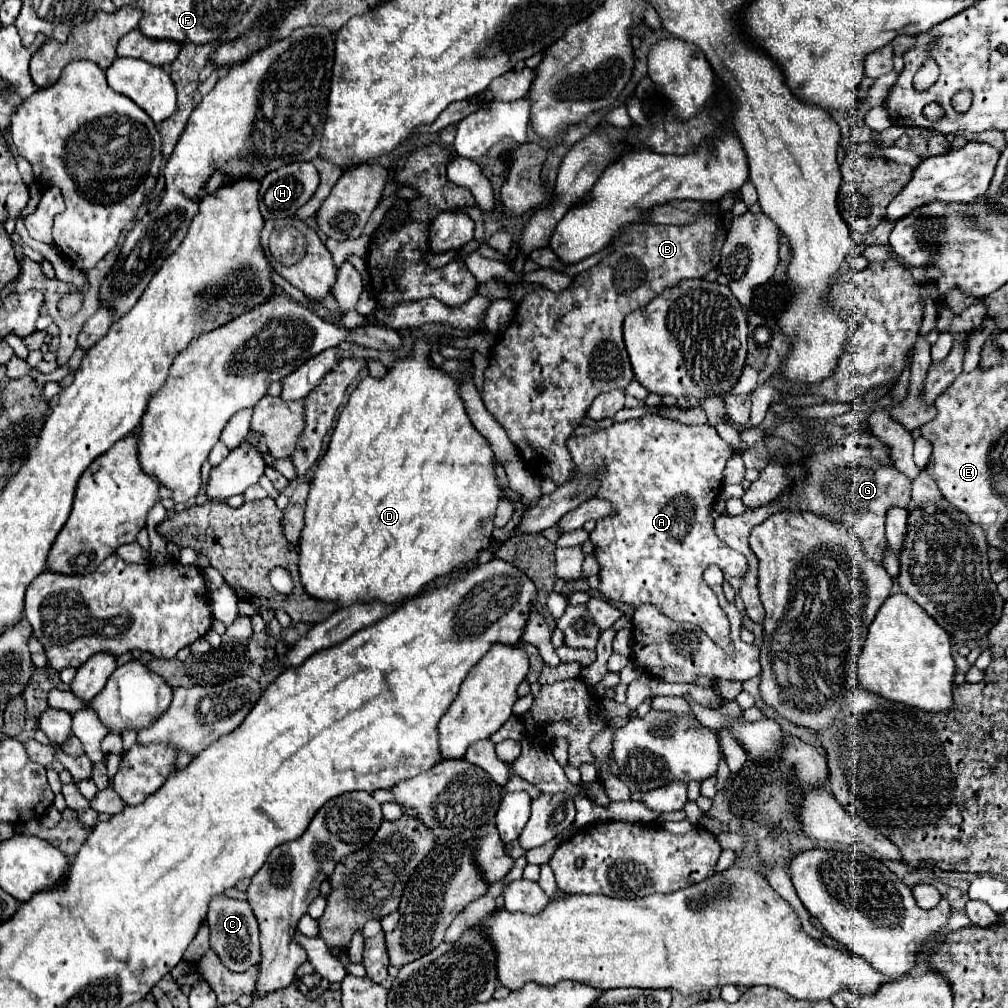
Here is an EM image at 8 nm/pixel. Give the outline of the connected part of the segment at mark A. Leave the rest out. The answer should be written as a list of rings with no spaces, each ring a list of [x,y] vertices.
[[[643,415],[615,423],[607,429],[583,437],[569,437],[567,449],[573,459],[571,481],[591,475],[597,485],[597,499],[611,503],[613,513],[601,517],[591,531],[595,545],[595,559],[599,563],[599,587],[597,591],[609,603],[625,603],[637,609],[639,605],[655,605],[665,617],[677,623],[695,623],[715,643],[729,651],[729,621],[721,611],[717,597],[705,597],[707,587],[703,571],[709,565],[719,565],[727,575],[745,575],[749,569],[747,559],[721,543],[713,531],[713,503],[723,487],[723,469],[727,459],[735,453],[711,425],[683,425],[659,415]]]

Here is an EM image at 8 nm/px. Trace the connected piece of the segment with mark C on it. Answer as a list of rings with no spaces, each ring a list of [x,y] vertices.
[[[217,897],[209,905],[207,923],[211,925],[211,949],[231,971],[245,971],[259,959],[259,927],[255,913],[247,901]]]

